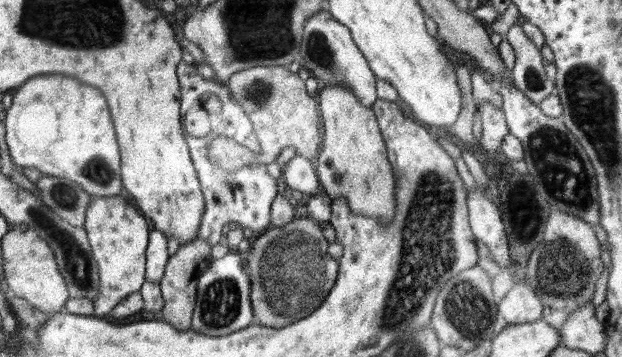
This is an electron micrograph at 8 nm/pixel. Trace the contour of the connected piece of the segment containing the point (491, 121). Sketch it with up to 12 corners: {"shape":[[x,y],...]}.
{"shape":[[481,101],[483,123],[479,144],[487,153],[500,149],[510,133],[504,111]]}

